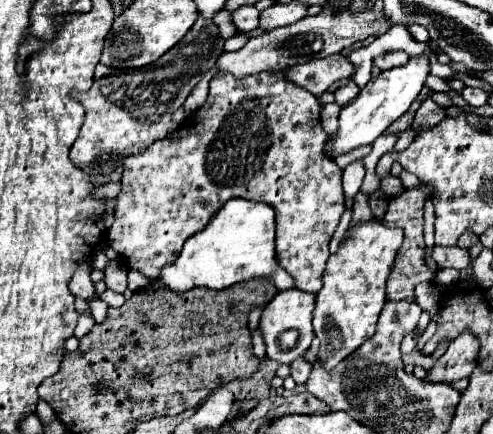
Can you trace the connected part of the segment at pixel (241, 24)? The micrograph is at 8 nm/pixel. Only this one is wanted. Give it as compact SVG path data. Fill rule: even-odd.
M244 6L232 12L232 22L238 28L238 32L250 32L258 28L258 10L254 6Z

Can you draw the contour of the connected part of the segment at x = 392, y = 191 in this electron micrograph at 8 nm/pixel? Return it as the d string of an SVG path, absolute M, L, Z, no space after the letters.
M386 176L382 182L380 182L380 190L386 194L386 196L398 196L402 190L404 190L404 186L402 186L402 182L400 182L400 178L394 178L394 176Z

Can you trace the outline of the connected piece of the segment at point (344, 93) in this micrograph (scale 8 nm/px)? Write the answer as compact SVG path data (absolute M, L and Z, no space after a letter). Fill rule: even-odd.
M350 80L346 86L340 86L340 88L334 92L334 100L336 100L336 104L344 106L344 104L348 104L358 92L360 92L360 88L356 86L356 82Z

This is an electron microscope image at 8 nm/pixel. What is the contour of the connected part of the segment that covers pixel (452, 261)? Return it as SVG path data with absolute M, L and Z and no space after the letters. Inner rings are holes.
M434 246L434 252L432 252L438 268L456 268L456 270L464 270L470 262L470 254L468 250L464 248L458 248L458 246L452 246L452 248L446 248L446 246Z

